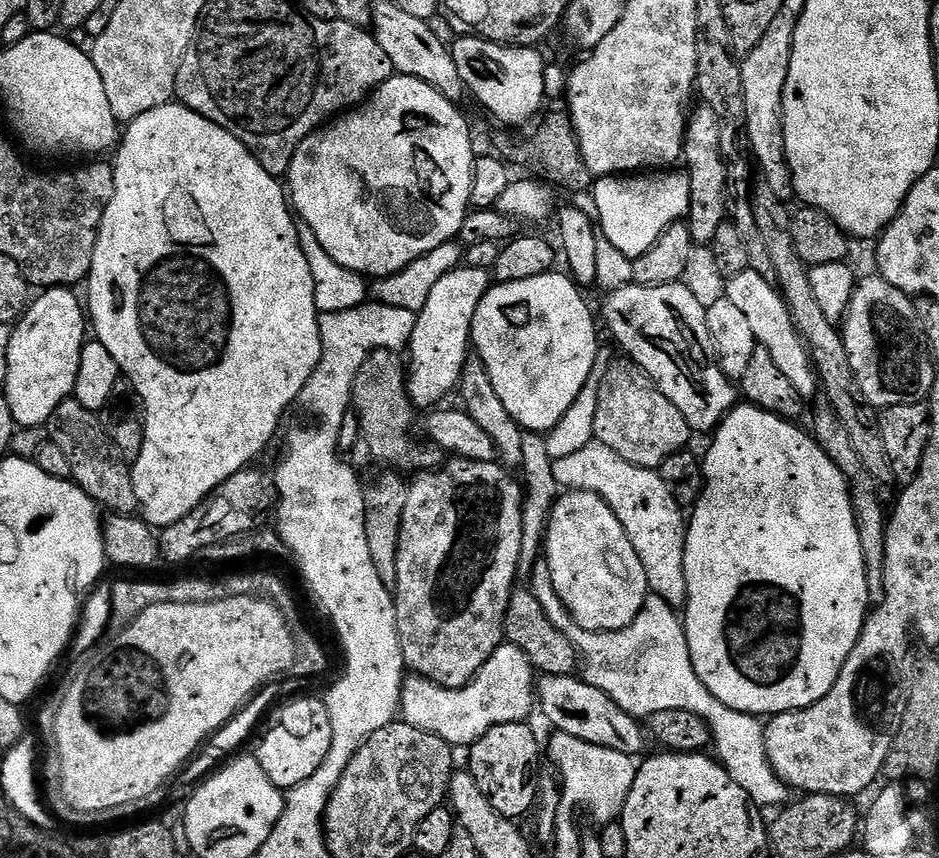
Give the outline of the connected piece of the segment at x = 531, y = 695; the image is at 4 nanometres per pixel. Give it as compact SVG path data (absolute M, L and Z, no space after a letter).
M505 642L498 645L464 688L443 688L425 676L409 675L400 691L399 715L403 723L426 730L448 744L471 746L494 726L527 721L538 704L537 683L537 673L526 654Z

